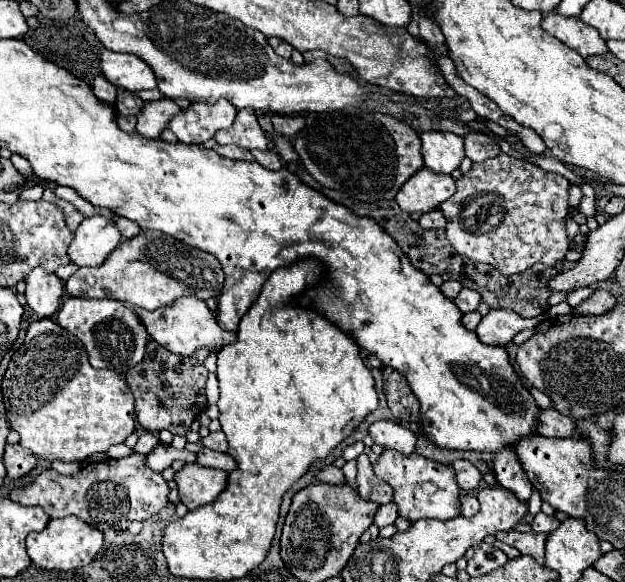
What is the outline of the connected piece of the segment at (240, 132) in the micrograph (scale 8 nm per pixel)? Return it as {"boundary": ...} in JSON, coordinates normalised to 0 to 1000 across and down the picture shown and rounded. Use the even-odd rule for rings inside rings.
{"boundary":[[[384,187],[374,215],[368,222],[349,225],[342,232],[352,249],[381,249],[390,256],[432,256],[432,239],[413,215],[410,194],[403,187]]]}

